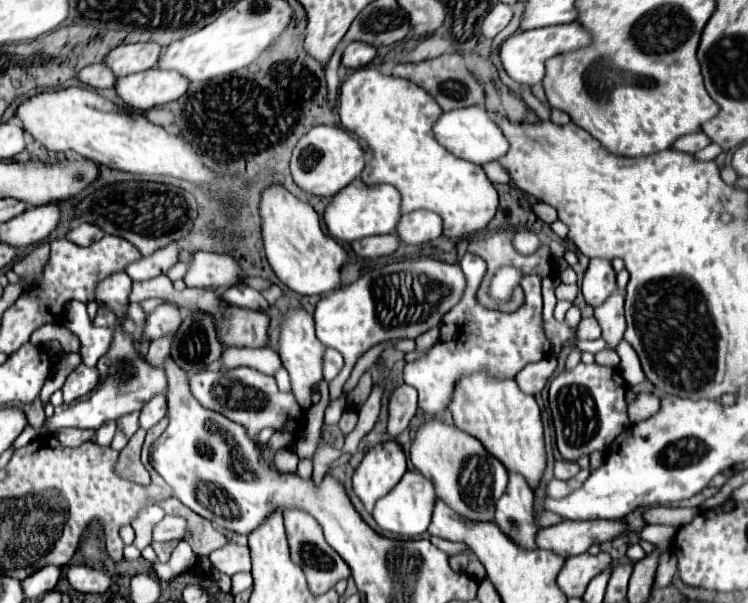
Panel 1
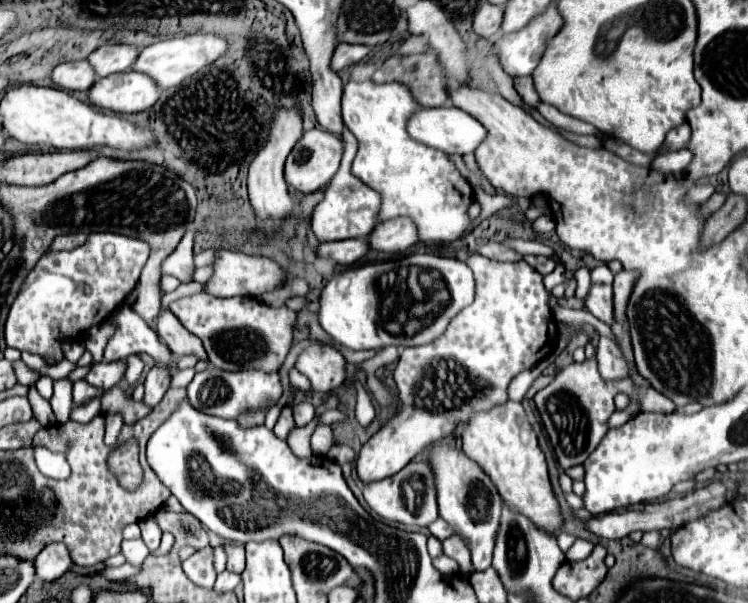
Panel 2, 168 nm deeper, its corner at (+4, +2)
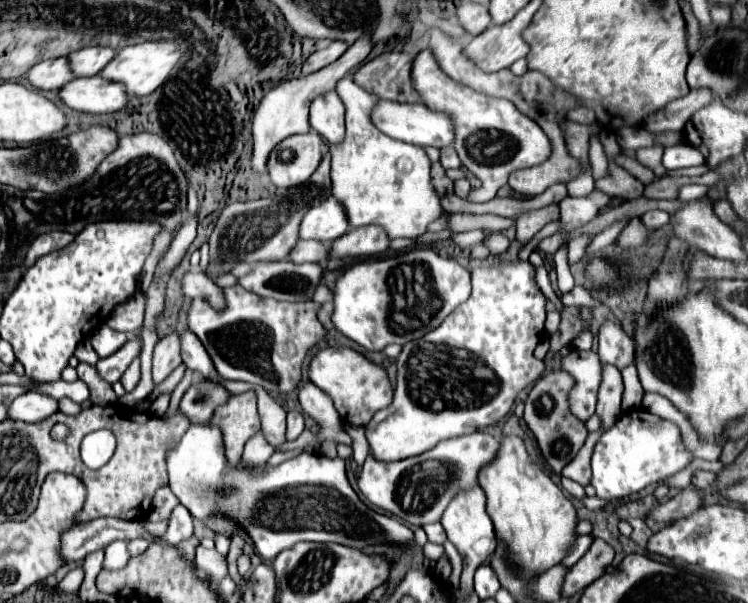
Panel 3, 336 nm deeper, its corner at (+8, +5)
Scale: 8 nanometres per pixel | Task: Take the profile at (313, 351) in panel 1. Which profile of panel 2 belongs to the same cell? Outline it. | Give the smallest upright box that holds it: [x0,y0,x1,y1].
[294,344,346,394]

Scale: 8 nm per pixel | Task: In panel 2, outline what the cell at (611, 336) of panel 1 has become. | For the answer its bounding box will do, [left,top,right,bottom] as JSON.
[596,336,628,380]

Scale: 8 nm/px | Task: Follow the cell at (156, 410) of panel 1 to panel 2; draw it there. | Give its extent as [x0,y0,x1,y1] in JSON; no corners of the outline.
[144,366,170,408]

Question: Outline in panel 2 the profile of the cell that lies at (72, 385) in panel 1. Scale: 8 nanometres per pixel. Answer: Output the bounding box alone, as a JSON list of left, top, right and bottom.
[84,362,126,388]

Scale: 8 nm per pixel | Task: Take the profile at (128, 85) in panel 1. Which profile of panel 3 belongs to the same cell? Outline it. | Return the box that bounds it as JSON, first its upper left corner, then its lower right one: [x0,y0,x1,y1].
[58,75,128,113]

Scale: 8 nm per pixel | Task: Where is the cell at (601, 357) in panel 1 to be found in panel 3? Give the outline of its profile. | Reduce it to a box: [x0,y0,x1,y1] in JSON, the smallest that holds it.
[572,329,592,349]

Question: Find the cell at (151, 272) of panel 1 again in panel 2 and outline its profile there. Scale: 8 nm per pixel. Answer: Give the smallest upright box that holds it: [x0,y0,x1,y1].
[162,228,194,282]

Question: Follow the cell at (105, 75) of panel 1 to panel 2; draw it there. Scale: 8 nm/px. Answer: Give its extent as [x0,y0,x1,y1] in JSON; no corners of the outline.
[52,60,96,90]

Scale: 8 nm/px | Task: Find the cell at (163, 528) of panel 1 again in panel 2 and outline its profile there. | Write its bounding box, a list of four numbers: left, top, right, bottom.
[140,516,162,552]

